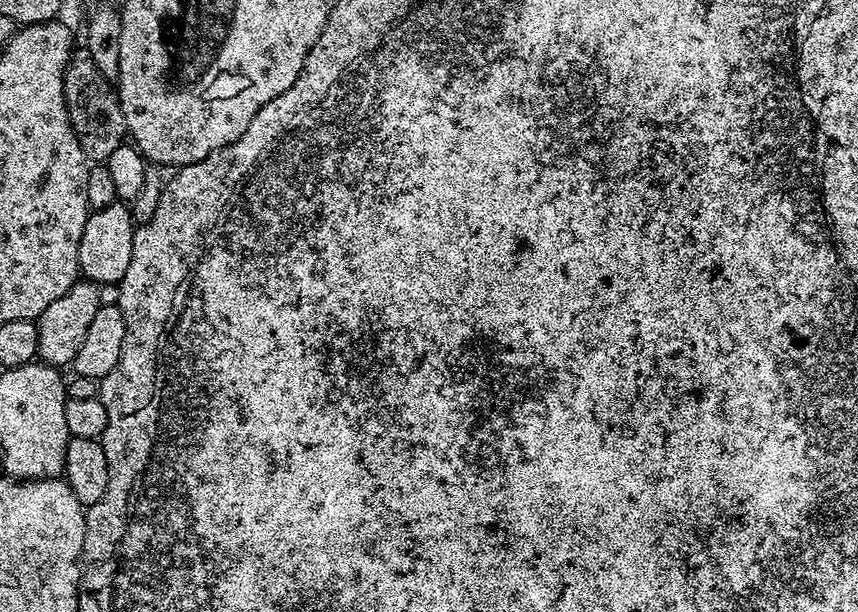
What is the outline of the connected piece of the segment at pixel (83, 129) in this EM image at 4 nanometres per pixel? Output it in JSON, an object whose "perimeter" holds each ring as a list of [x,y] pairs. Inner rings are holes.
{"perimeter":[[[87,50],[73,51],[68,60],[64,71],[64,101],[70,126],[82,146],[82,154],[90,162],[107,162],[110,154],[125,143],[128,127],[113,81],[106,79],[102,70],[98,70]]]}

